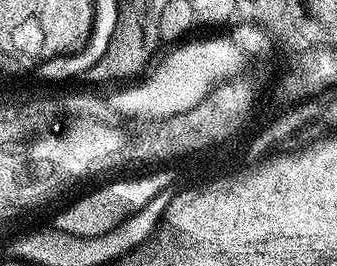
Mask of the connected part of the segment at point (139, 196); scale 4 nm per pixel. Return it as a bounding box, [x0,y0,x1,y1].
[53,168,175,237]

